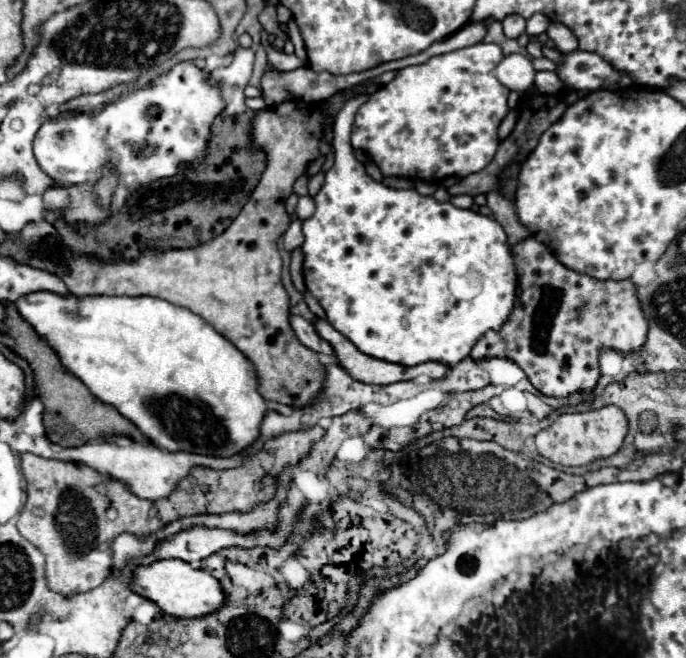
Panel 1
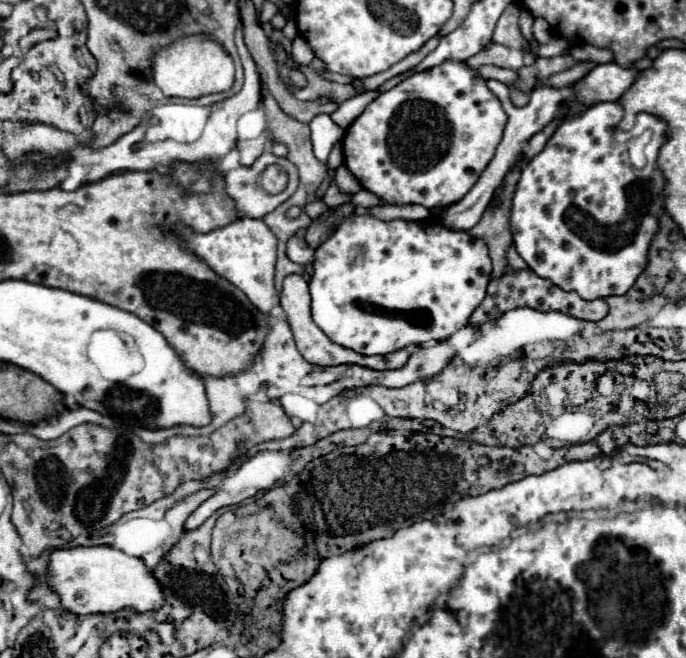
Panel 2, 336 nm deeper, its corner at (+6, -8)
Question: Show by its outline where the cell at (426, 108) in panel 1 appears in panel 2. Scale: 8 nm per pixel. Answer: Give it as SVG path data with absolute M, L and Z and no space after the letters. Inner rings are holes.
M445 60L427 72L405 78L389 92L379 94L363 114L355 118L343 138L345 166L365 190L389 204L421 204L429 210L435 206L451 206L475 186L493 160L505 124L507 114L501 100L487 88L487 80L467 62Z

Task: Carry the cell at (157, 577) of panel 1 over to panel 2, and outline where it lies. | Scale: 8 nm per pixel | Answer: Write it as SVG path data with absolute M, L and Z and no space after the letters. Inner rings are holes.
M111 546L55 550L49 560L49 584L61 596L63 608L75 614L107 614L121 608L153 612L165 604L163 586L145 562Z

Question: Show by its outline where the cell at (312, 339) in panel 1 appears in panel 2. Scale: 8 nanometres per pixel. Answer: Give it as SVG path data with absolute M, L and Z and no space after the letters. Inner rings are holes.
M239 218L229 226L217 228L209 234L195 234L189 228L179 228L183 236L183 244L191 250L197 258L205 260L219 276L227 278L239 290L243 290L249 300L263 312L271 314L275 306L279 306L279 294L273 286L275 274L275 252L277 252L277 238L269 230L269 226L259 218Z

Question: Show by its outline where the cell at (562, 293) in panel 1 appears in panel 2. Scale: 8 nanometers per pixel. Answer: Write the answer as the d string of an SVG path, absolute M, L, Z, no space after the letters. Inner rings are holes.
M507 270L503 276L491 278L489 288L487 288L487 298L473 312L469 324L479 328L485 322L493 322L493 320L501 318L505 312L509 312L513 308L525 308L525 306L539 310L539 312L563 312L563 314L573 316L573 318L587 318L589 322L599 322L609 312L609 306L605 304L605 300L589 300L587 302L579 294L565 292L559 286L555 286L551 280L535 276L535 272L531 272L531 270Z

